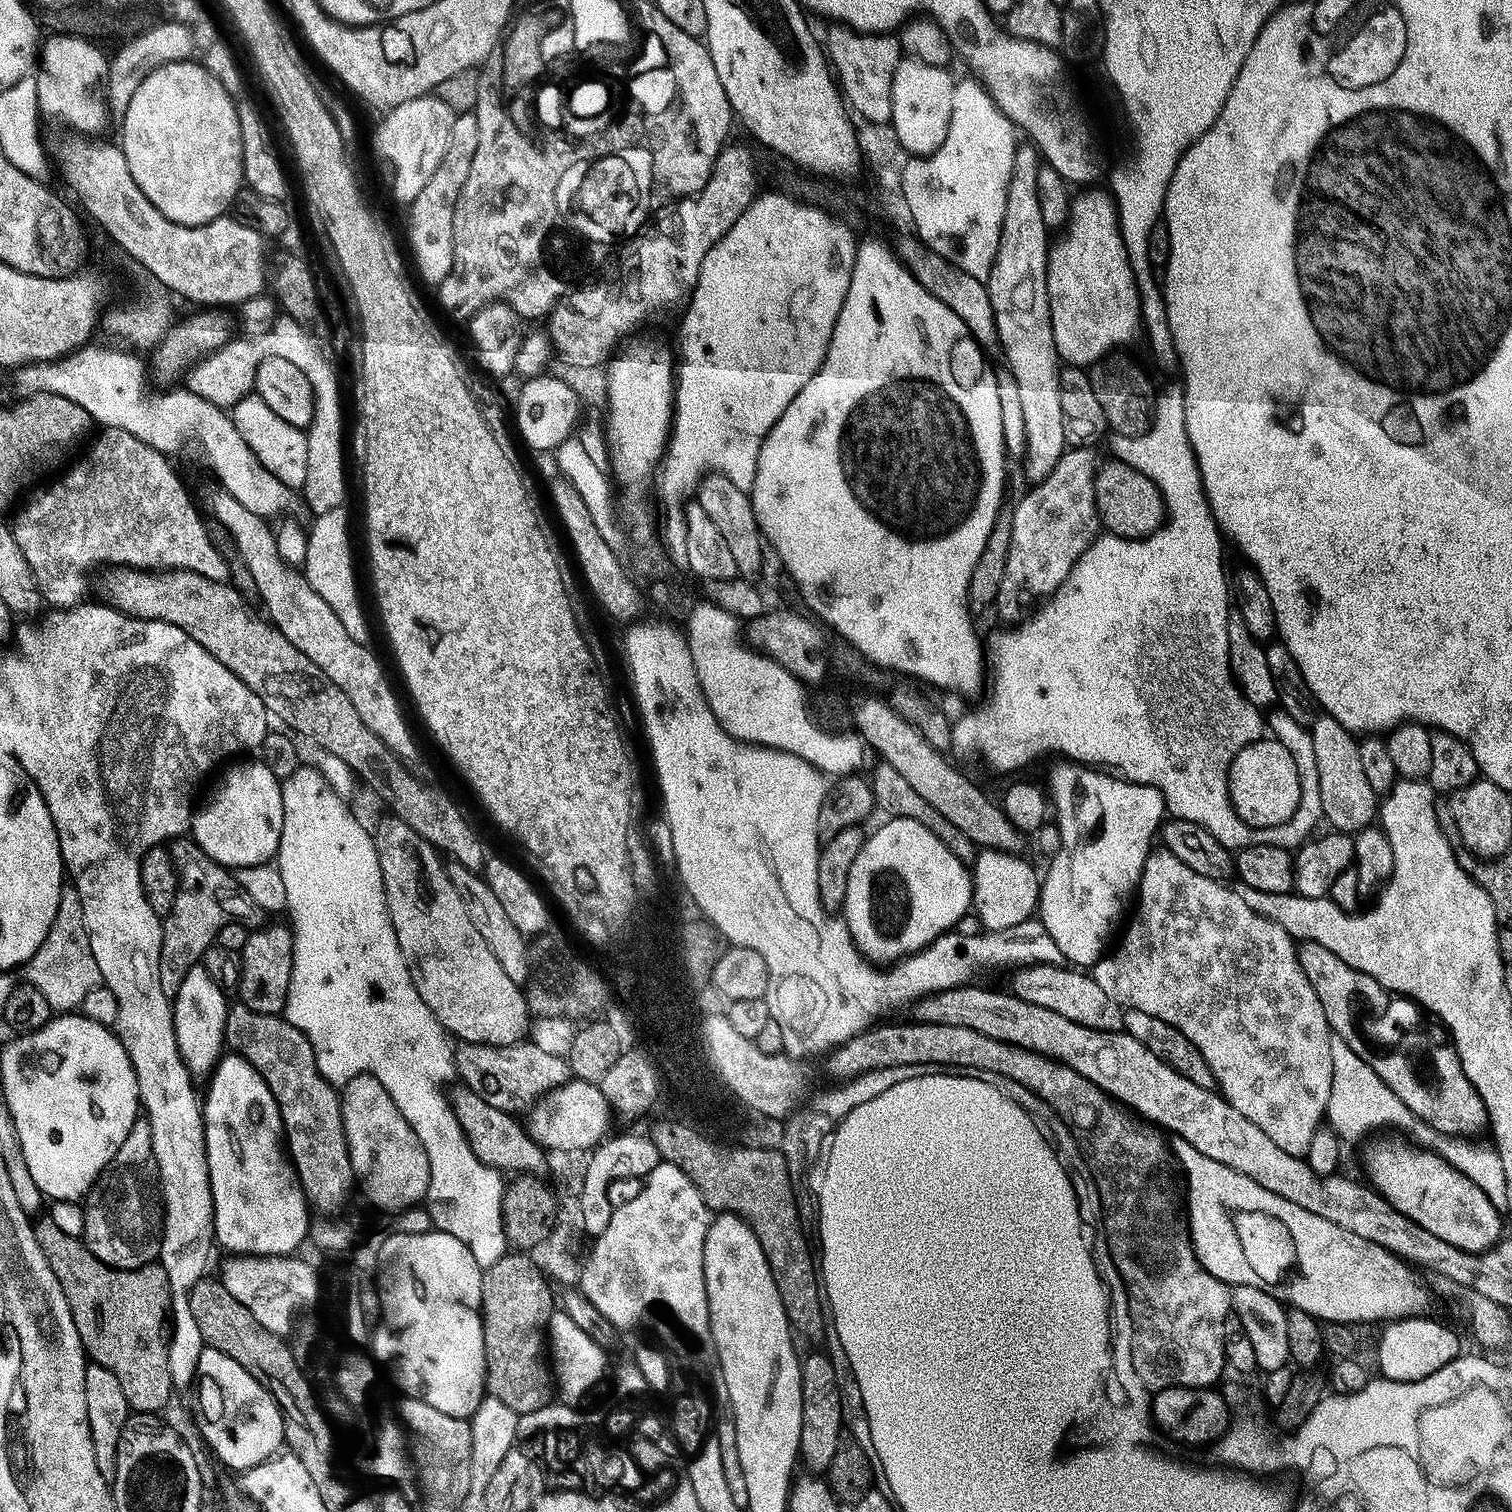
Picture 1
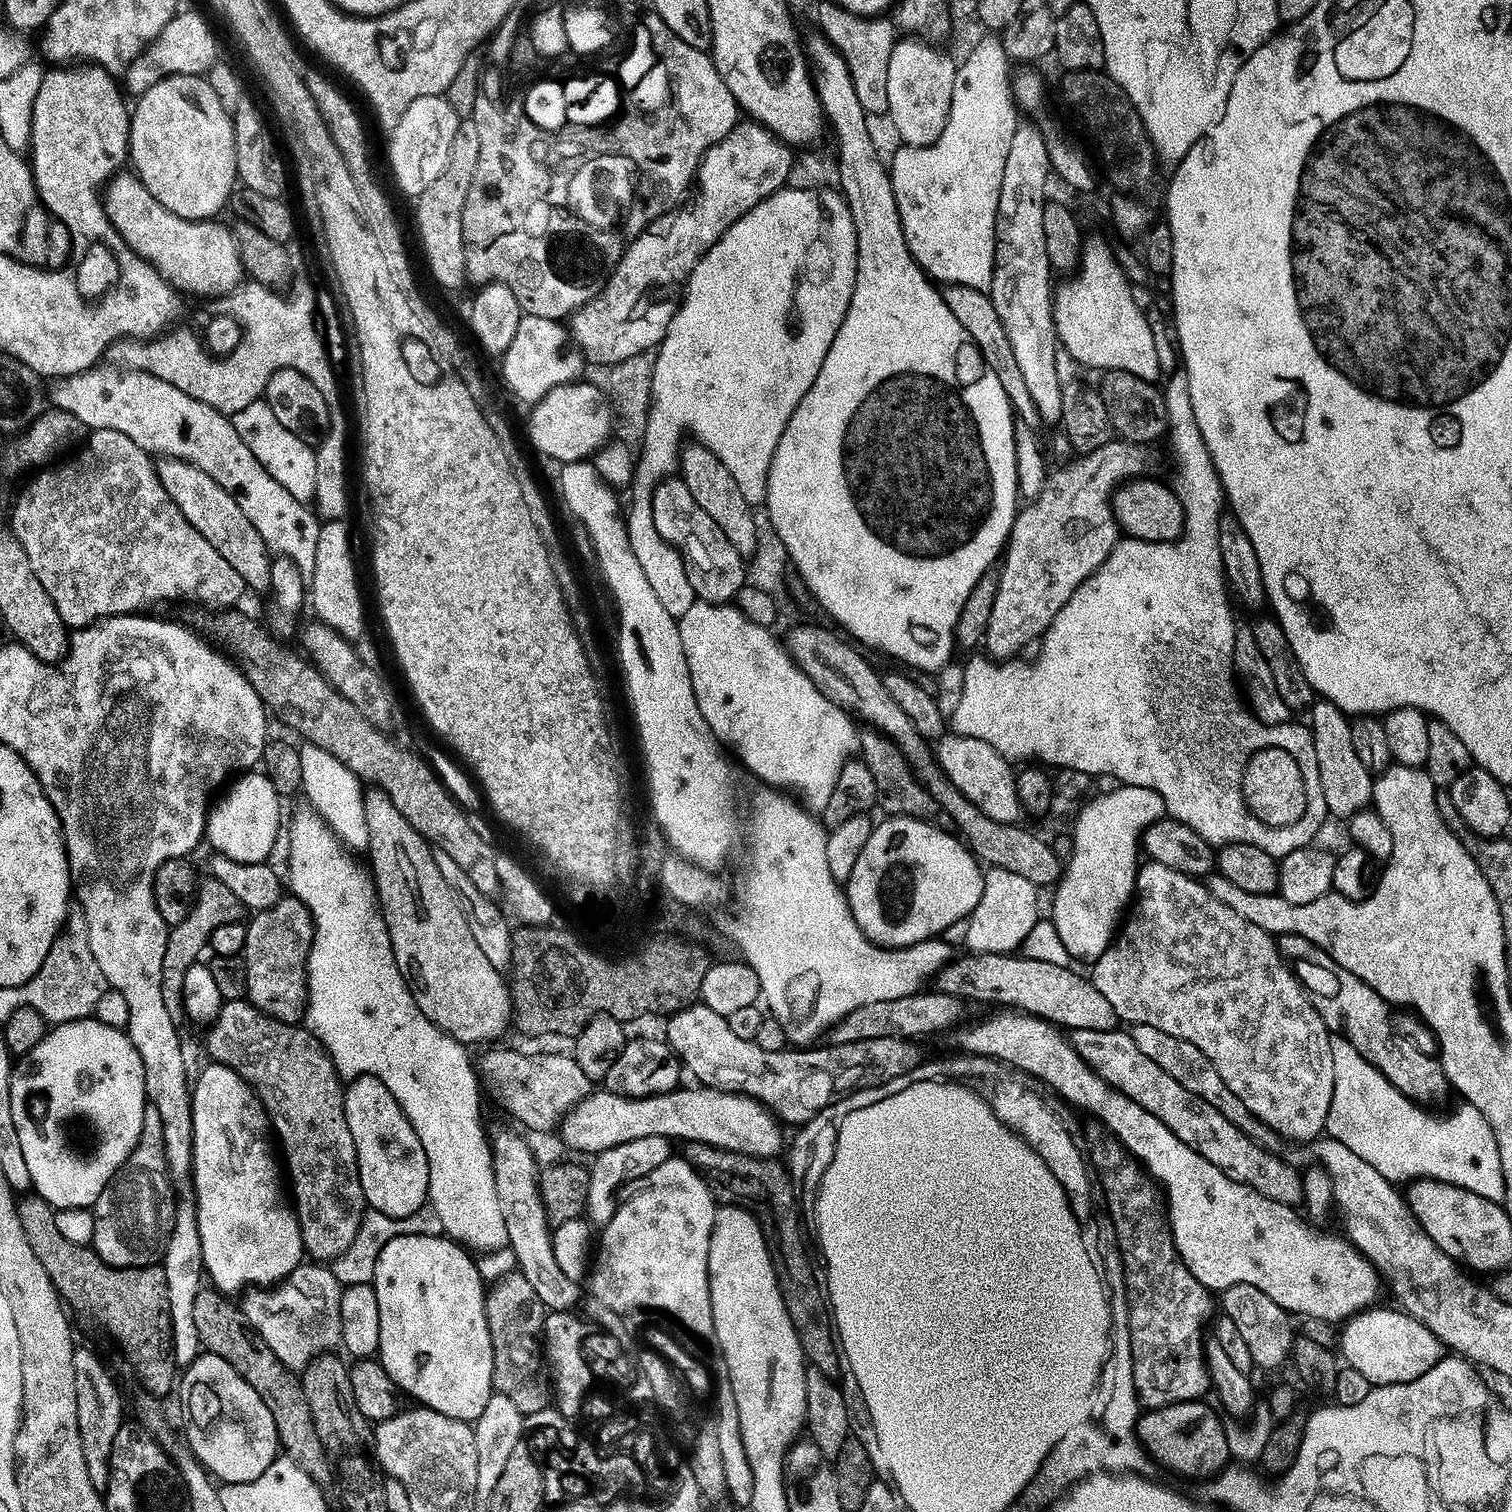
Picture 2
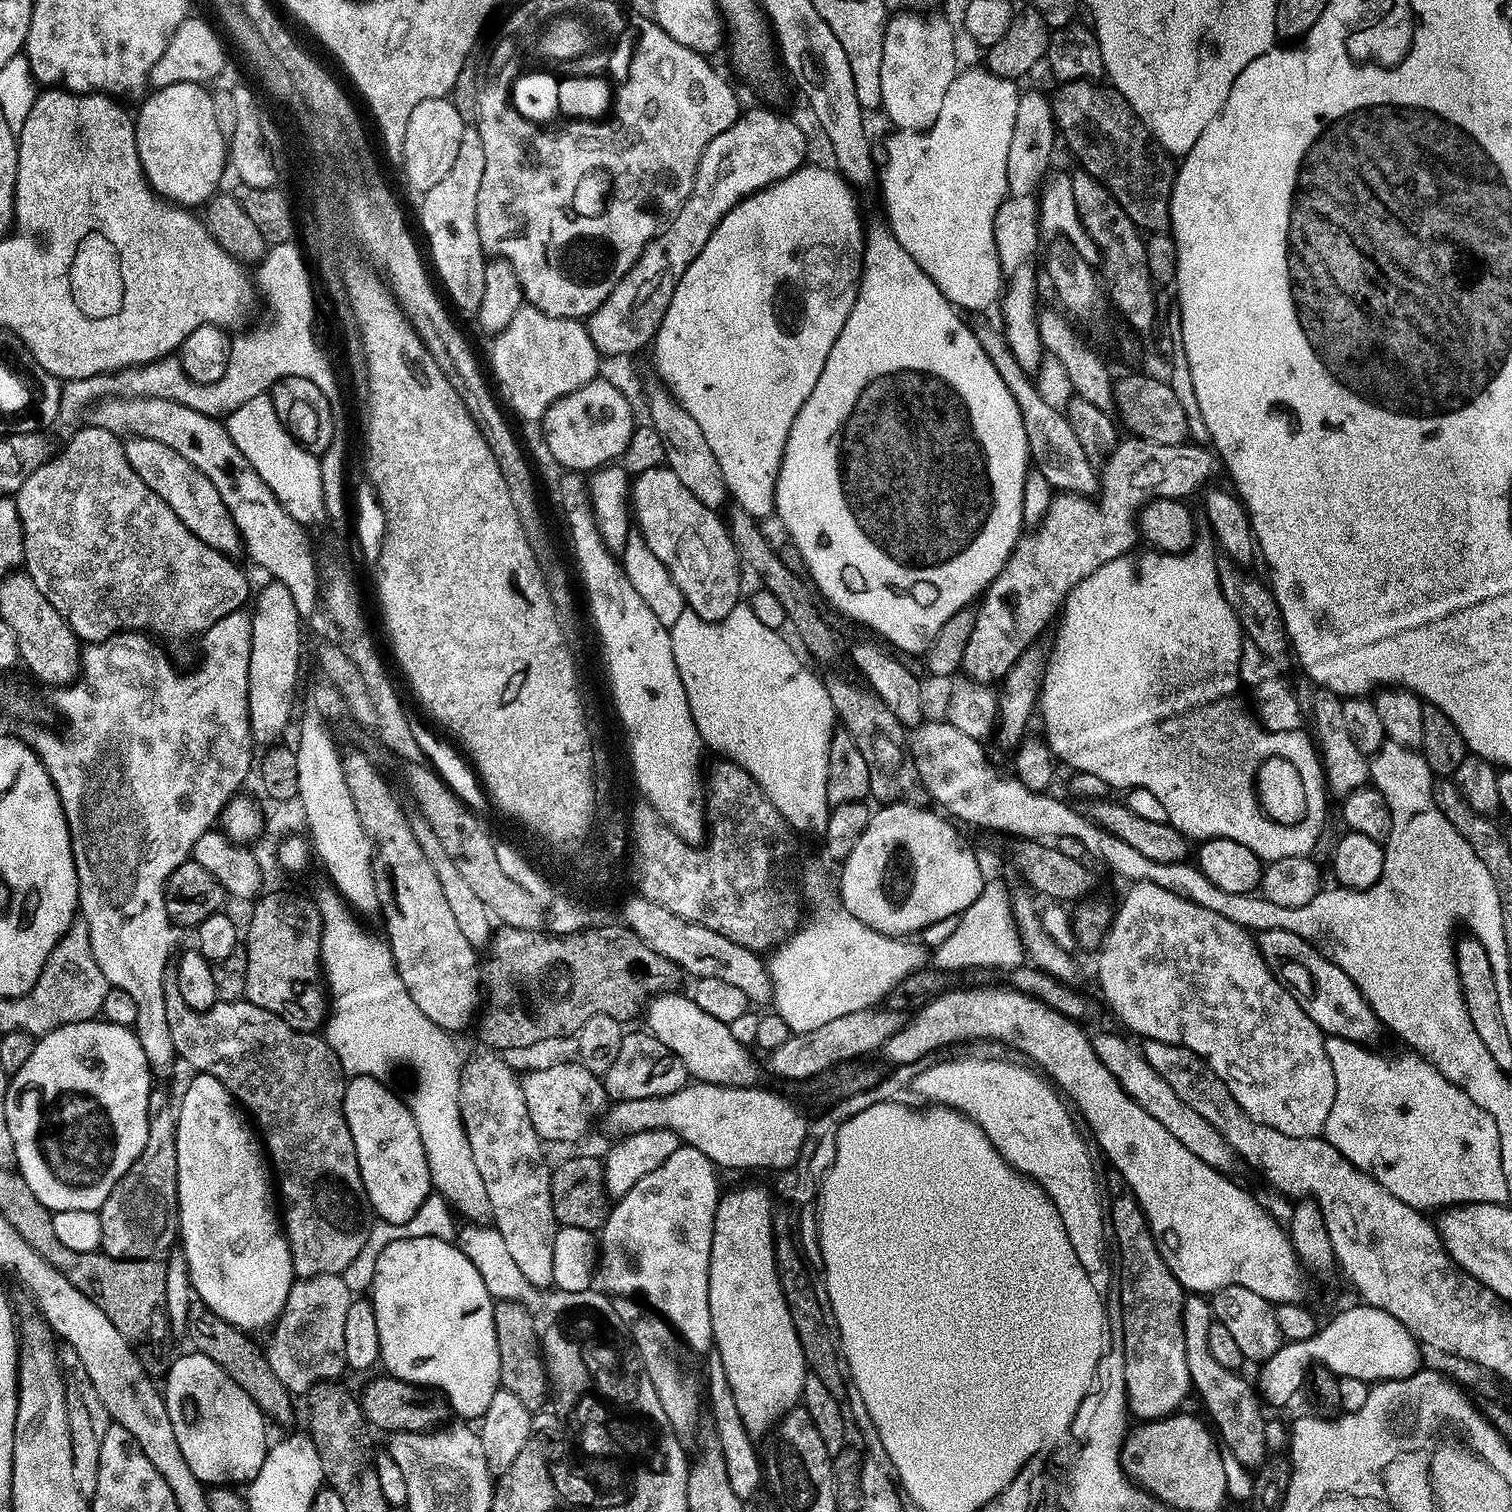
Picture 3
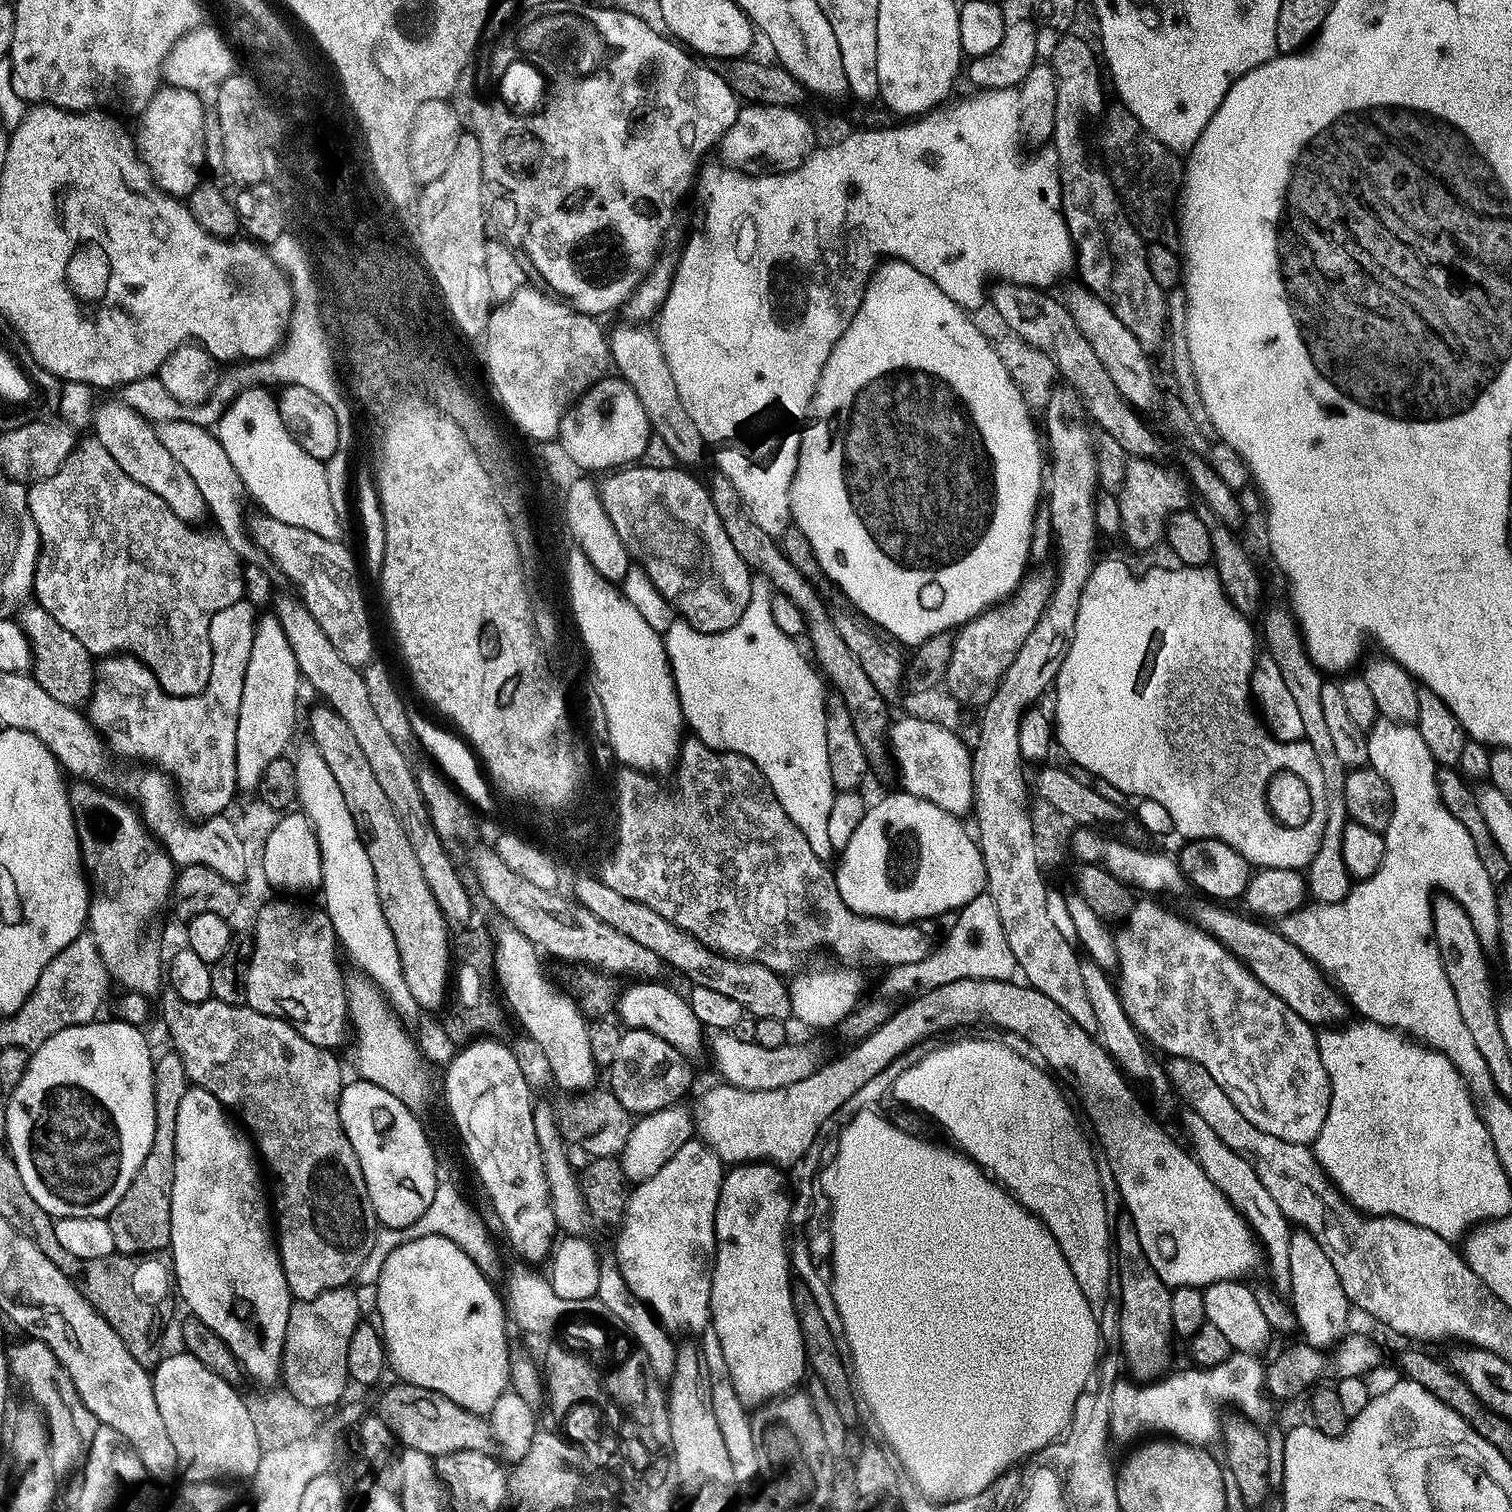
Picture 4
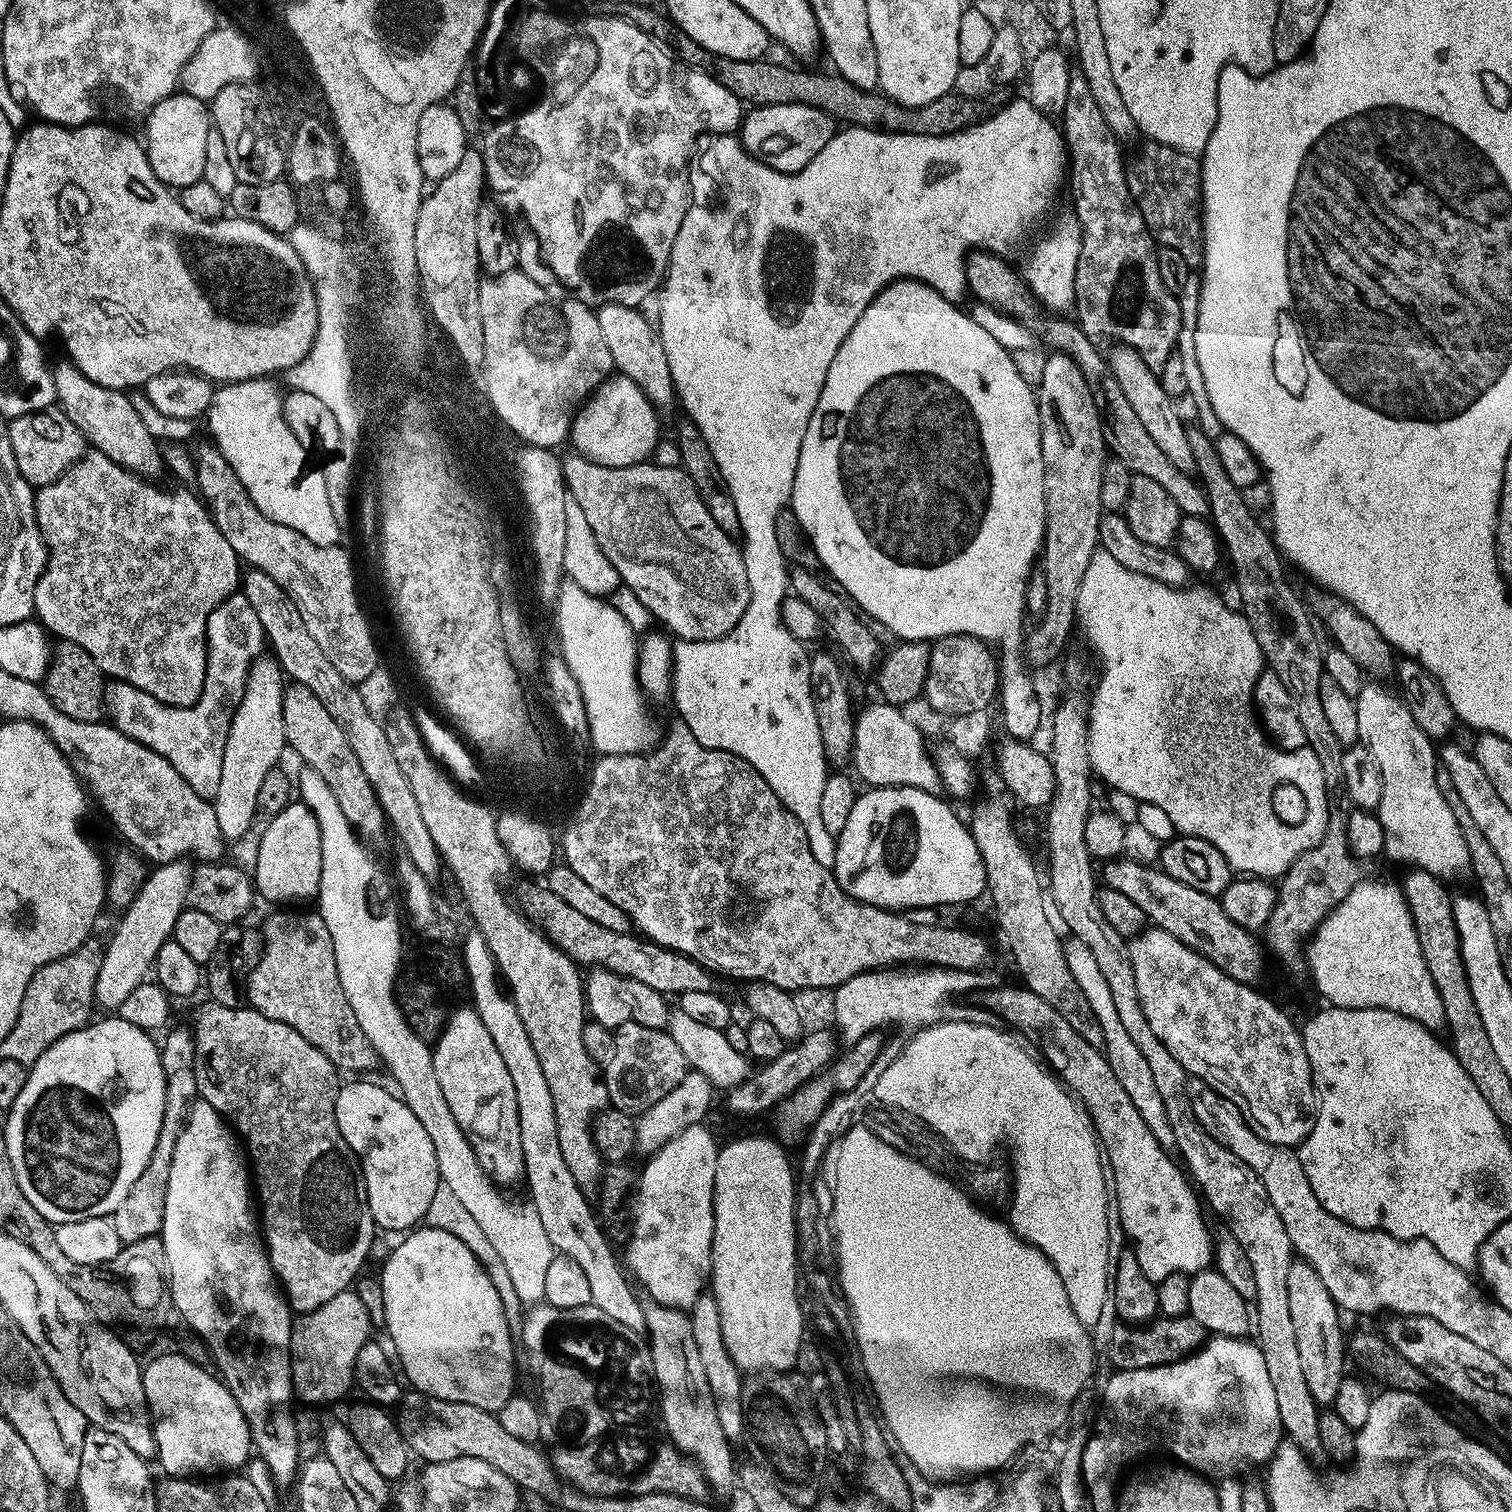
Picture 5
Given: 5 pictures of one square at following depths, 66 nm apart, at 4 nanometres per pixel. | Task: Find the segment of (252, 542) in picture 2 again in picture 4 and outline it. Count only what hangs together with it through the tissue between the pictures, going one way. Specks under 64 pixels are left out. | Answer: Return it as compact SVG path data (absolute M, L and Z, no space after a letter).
M111 398L105 404L95 405L90 428L96 431L93 432L94 439L110 450L110 458L114 458L114 462L118 462L122 471L130 474L138 486L146 486L158 494L158 498L162 498L166 506L170 506L170 510L174 510L174 514L178 514L178 518L182 518L185 524L196 526L201 523L199 520L206 516L202 490L198 490L194 478L190 478L190 474L186 474L186 470L174 462L174 454L162 446L157 429L143 416L130 406L121 404L118 399Z

